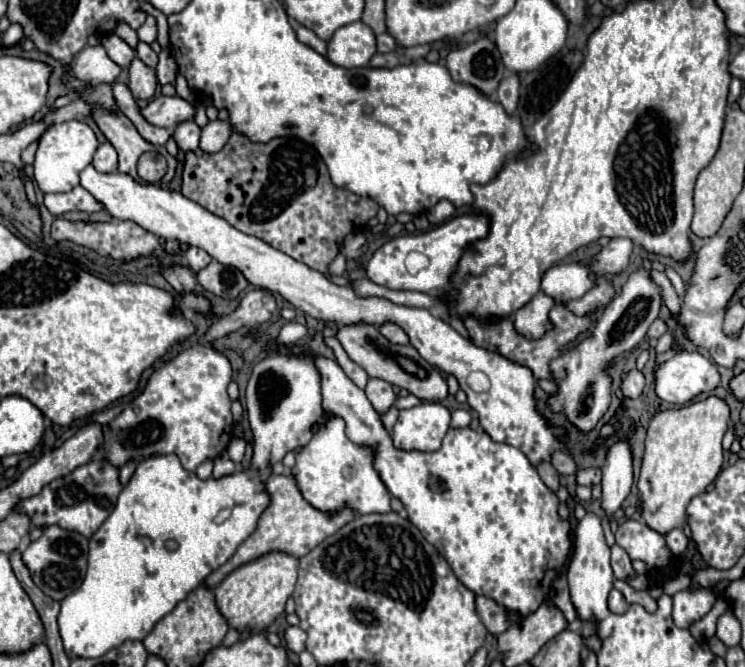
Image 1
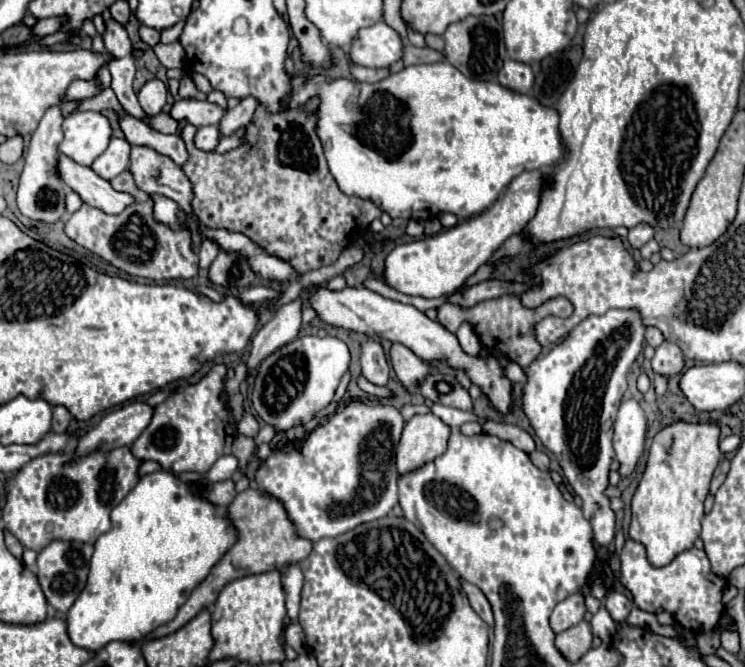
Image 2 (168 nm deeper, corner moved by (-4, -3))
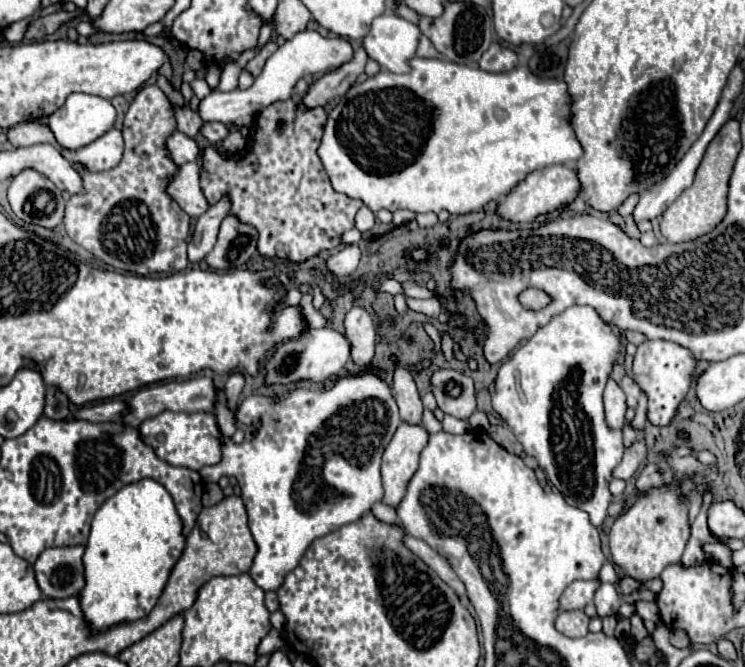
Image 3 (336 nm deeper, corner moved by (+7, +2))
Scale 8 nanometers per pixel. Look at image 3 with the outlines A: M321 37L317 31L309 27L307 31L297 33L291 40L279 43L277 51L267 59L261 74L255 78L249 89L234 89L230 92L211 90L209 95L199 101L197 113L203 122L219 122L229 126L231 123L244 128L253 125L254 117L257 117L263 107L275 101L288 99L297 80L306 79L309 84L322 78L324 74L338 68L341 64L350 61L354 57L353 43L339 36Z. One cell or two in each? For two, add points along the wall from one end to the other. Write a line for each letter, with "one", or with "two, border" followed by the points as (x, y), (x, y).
A: one

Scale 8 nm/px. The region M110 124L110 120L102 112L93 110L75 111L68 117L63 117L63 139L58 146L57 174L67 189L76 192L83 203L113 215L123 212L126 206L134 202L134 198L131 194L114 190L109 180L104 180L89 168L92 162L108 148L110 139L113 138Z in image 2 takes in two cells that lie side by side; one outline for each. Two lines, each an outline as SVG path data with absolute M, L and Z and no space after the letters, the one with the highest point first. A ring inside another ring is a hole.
M93 110L75 111L63 117L63 139L59 153L89 167L106 148L112 137L110 120Z
M58 153L57 157L57 174L67 189L76 192L83 203L106 214L120 214L134 202L131 194L117 192L109 180L104 180L91 168L77 164L62 153Z

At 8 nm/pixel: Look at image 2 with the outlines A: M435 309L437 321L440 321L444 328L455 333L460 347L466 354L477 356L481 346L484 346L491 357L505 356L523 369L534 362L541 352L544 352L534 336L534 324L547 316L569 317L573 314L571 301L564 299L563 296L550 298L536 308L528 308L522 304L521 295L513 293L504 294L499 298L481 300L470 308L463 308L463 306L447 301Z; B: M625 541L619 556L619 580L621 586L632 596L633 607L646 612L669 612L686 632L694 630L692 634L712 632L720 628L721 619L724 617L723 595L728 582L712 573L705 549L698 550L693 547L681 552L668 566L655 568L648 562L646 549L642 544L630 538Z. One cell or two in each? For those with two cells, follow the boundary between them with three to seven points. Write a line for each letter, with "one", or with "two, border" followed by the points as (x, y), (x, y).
A: two, border (455, 333), (464, 321), (473, 329), (481, 345)
B: one

